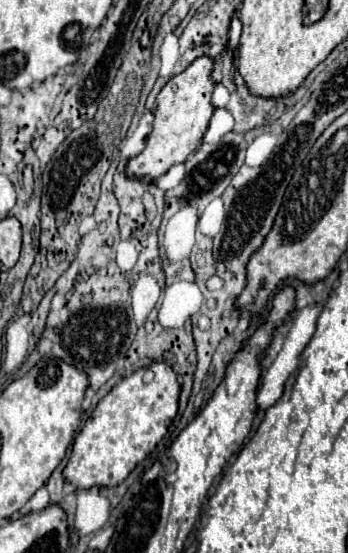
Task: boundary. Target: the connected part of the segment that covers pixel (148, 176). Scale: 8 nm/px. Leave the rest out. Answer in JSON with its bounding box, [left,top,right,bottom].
[126,55,216,181]

